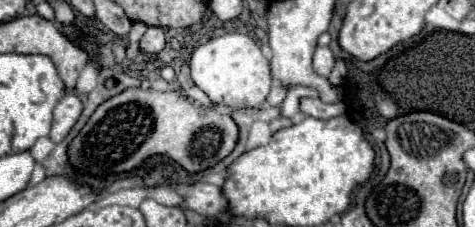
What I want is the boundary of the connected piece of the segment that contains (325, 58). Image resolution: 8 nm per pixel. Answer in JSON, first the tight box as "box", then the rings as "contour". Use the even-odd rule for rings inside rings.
{"box":[314,46,334,76],"contour":[[[318,46],[316,48],[316,62],[314,62],[314,72],[320,74],[320,76],[330,76],[334,68],[334,56],[332,56],[332,50],[328,46]]]}

